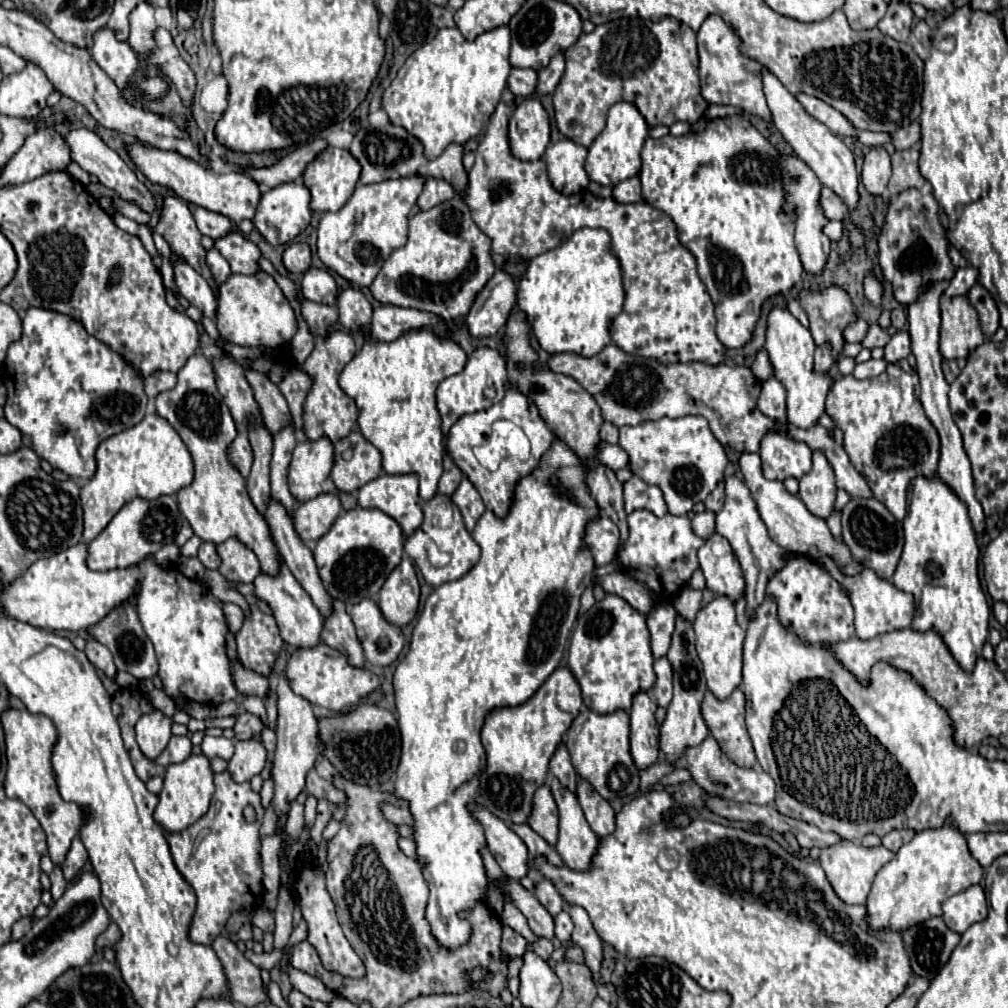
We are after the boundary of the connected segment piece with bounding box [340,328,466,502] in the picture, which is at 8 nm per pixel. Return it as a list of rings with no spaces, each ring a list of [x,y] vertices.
[[[430,328],[420,332],[406,332],[394,342],[366,342],[362,350],[350,360],[340,374],[340,388],[354,398],[360,418],[358,426],[364,438],[374,444],[382,454],[382,468],[386,474],[416,474],[420,480],[420,500],[428,502],[438,492],[438,480],[442,476],[442,430],[440,414],[436,410],[436,388],[448,376],[462,372],[466,366],[464,350],[448,340],[436,336]]]

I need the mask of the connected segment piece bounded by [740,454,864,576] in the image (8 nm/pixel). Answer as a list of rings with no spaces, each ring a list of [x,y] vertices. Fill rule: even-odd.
[[[742,454],[740,456],[740,470],[744,474],[744,482],[752,492],[752,498],[758,504],[758,512],[770,532],[770,538],[780,544],[784,550],[792,552],[792,554],[804,554],[812,560],[818,560],[822,556],[830,556],[836,566],[840,568],[840,572],[844,576],[854,576],[860,574],[864,570],[862,562],[854,562],[854,556],[850,554],[850,550],[846,550],[846,544],[842,542],[842,538],[834,538],[830,528],[826,526],[826,522],[822,518],[812,516],[806,506],[802,504],[802,500],[798,496],[792,496],[782,482],[776,480],[766,480],[762,476],[760,470],[760,456],[758,454]]]

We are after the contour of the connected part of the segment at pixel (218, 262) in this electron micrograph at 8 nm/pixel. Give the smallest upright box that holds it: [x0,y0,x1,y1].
[206,248,232,284]

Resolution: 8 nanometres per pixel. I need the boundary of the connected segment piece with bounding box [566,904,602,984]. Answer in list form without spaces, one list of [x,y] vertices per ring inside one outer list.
[[[566,904],[566,912],[570,914],[570,918],[574,922],[570,946],[578,946],[584,952],[584,960],[590,966],[590,970],[594,972],[594,982],[598,984],[598,970],[602,964],[602,940],[598,938],[596,930],[592,928],[592,922],[584,908]]]

